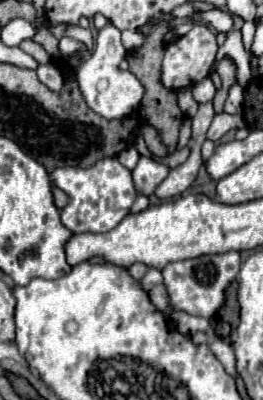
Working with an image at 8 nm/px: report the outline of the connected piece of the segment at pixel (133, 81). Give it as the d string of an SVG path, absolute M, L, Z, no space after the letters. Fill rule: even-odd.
M108 23L104 29L98 31L94 51L86 57L86 61L82 63L82 67L76 73L76 79L78 79L80 91L86 99L86 103L90 105L90 109L94 109L98 115L102 115L106 119L122 119L122 117L134 115L146 93L144 85L140 83L140 79L134 73L120 69L120 61L126 55L128 55L128 51L124 49L124 45L120 41L120 31Z

